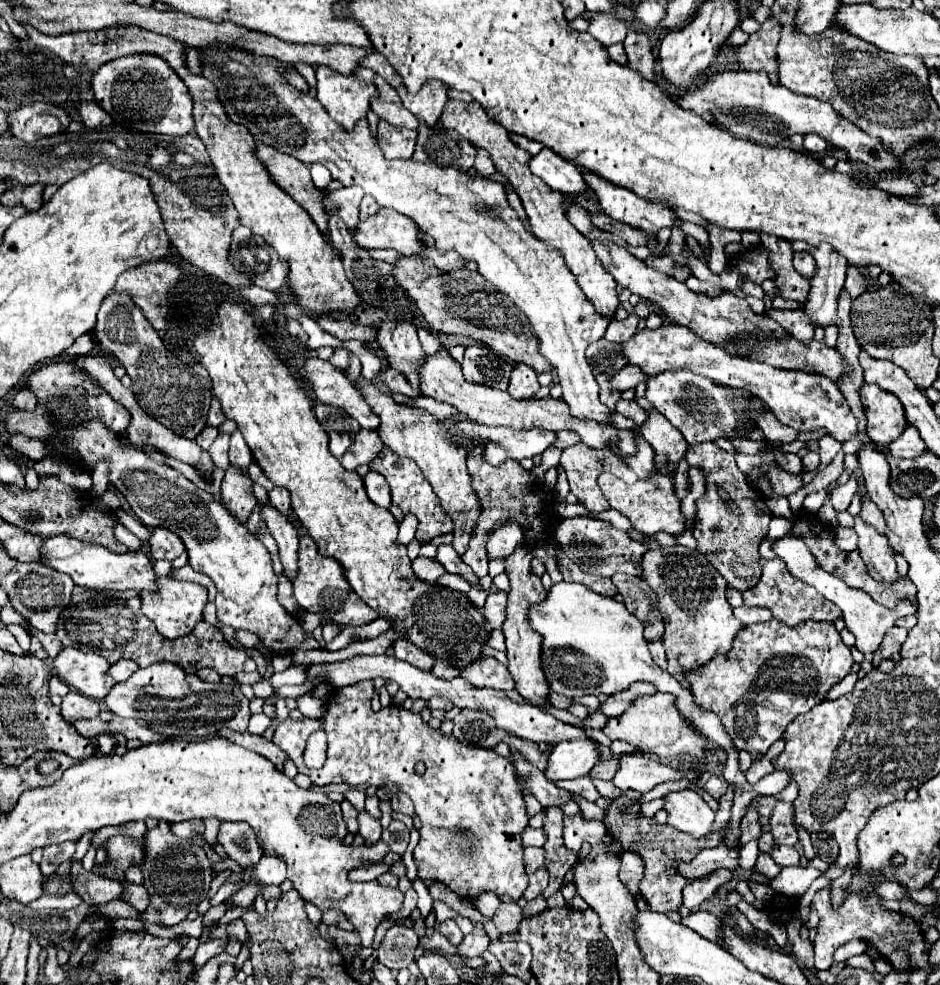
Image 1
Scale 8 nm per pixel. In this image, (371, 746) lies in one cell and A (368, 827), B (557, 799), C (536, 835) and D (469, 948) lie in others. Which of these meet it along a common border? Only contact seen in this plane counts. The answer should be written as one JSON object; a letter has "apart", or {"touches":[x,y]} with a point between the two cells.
{"A":"apart","B":{"touches":[515,768]},"C":{"touches":[520,837]},"D":"apart"}

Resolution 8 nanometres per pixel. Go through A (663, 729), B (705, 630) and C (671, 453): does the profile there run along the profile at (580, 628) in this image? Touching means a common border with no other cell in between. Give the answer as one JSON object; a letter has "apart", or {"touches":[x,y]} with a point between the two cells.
{"A":{"touches":[683,716]},"B":{"touches":[677,679]},"C":"apart"}

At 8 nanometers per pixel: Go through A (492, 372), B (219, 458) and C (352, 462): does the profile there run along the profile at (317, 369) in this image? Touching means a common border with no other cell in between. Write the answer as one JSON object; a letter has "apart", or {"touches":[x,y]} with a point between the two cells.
{"A":"apart","B":"apart","C":{"touches":[369,429]}}

